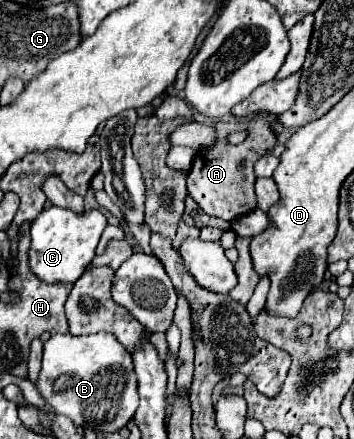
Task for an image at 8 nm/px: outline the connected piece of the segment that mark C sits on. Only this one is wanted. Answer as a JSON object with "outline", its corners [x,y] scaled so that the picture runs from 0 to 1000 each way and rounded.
{"outline":[[[141,469],[113,483],[113,492],[90,506],[90,560],[85,560],[85,610],[124,642],[215,642],[243,601],[266,588],[277,547],[305,510],[299,487],[282,474],[237,478],[232,487]]]}

